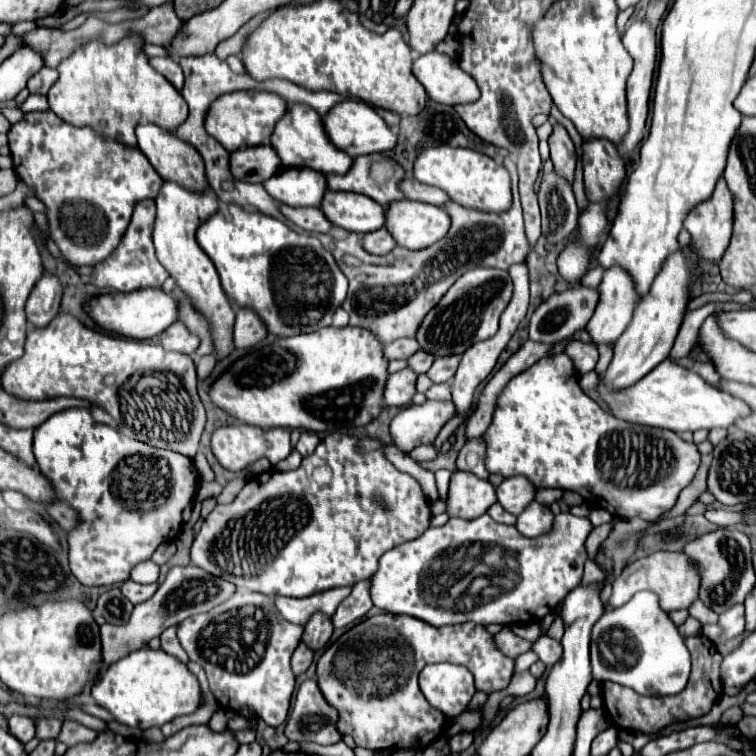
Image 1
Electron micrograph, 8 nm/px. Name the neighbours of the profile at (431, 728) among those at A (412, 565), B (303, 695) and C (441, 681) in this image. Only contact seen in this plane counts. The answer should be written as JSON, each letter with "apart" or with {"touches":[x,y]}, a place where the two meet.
{"A":{"touches":[429,623]},"B":{"touches":[330,705]},"C":{"touches":[442,662]}}

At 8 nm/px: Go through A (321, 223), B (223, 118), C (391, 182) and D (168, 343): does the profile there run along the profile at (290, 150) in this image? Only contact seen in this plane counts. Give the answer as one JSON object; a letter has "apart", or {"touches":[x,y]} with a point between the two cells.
{"A":"apart","B":{"touches":[277,122]},"C":{"touches":[341,173]},"D":"apart"}

